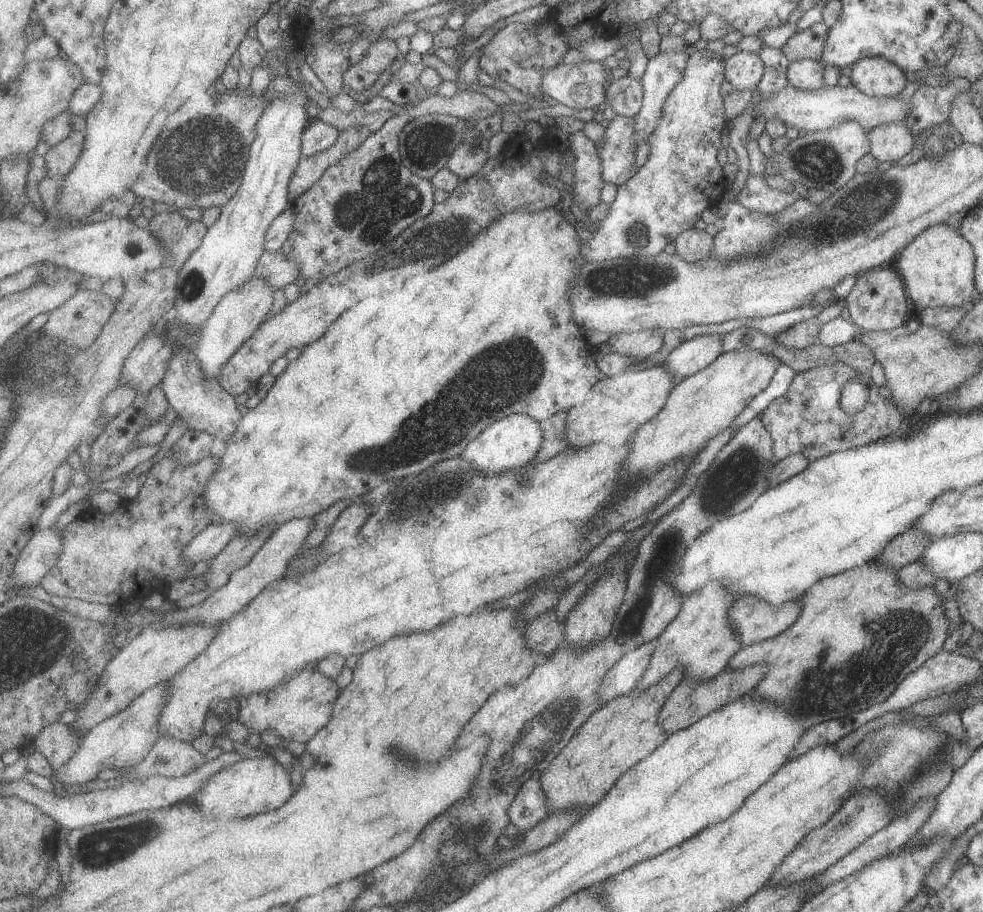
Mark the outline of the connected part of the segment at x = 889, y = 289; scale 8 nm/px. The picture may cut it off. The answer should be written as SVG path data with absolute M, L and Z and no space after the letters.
M888 266L871 269L856 276L857 280L851 292L845 298L845 315L858 327L865 331L888 331L905 324L907 321L907 305L909 300L905 298L906 292L897 274Z

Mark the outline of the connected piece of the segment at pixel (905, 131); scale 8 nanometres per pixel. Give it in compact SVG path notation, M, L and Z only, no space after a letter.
M902 121L879 124L868 131L867 138L870 146L868 153L878 163L887 161L893 164L913 148L916 136Z

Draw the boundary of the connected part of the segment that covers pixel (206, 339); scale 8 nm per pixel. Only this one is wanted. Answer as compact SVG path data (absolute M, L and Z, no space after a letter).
M253 276L248 283L243 284L241 288L229 292L223 300L217 305L213 314L206 321L203 329L201 342L195 349L199 362L203 364L203 372L209 378L216 378L221 374L221 370L229 359L241 349L243 344L259 330L259 327L269 317L269 310L273 306L273 296L275 296L273 284L269 280L261 280Z

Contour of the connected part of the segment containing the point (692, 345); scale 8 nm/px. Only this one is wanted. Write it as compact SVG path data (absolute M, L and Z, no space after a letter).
M703 334L684 340L677 348L674 347L662 364L678 381L699 372L721 353L723 353L721 334Z

